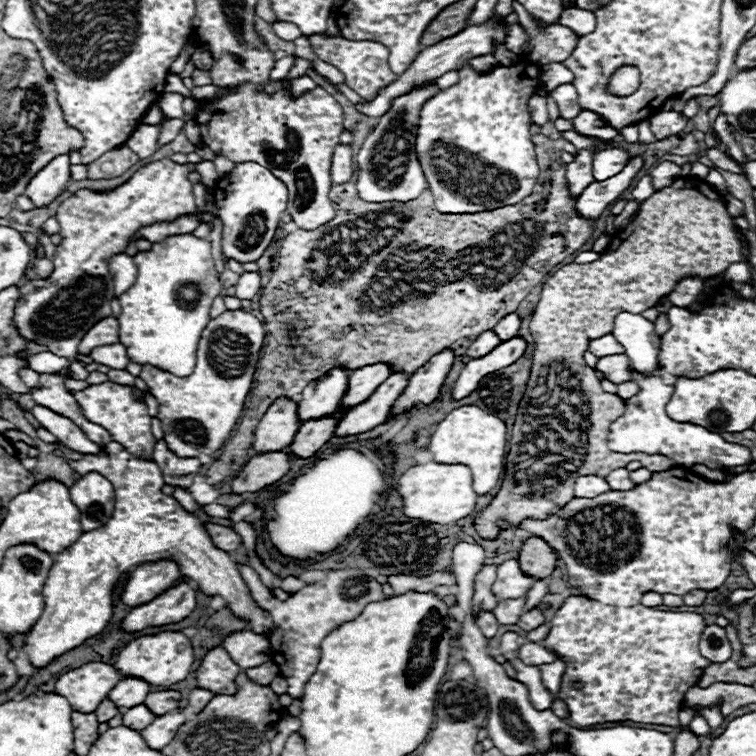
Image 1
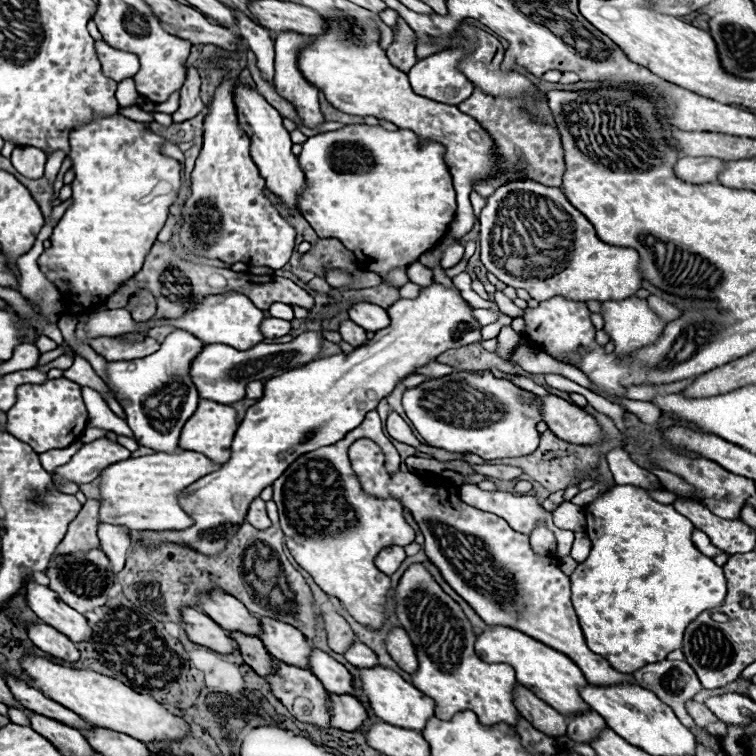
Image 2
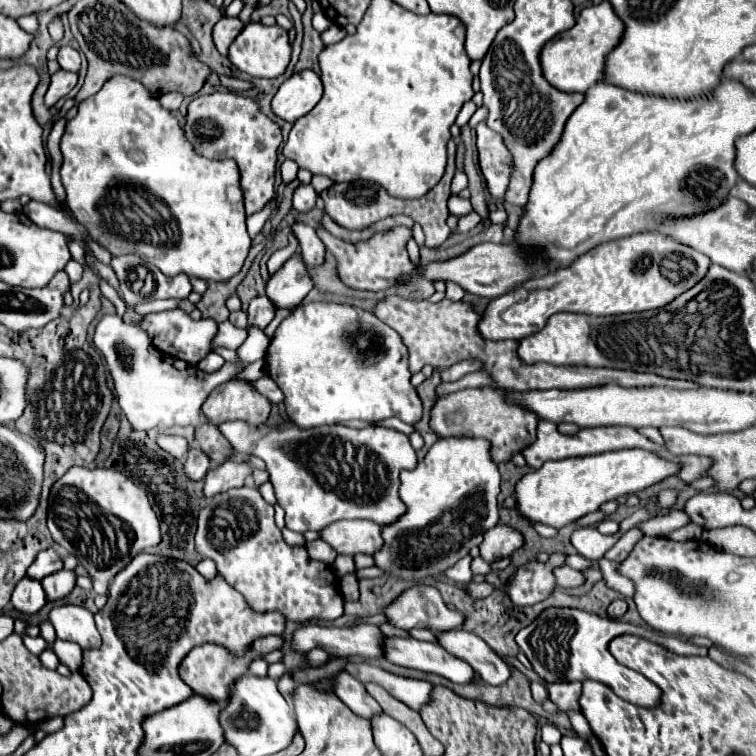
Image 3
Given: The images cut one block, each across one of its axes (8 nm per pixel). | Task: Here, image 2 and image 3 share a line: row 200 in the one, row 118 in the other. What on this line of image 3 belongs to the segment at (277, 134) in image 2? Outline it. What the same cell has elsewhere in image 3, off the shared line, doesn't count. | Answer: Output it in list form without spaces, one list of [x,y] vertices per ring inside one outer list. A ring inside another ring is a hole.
[[[314,70],[296,72],[276,92],[272,100],[272,110],[278,118],[296,122],[320,102],[322,92],[322,80]]]

